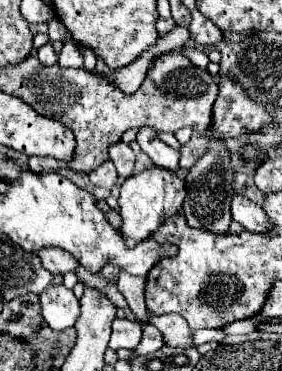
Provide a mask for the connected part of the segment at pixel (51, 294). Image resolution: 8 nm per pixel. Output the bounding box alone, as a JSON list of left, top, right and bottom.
[40,285,80,331]

